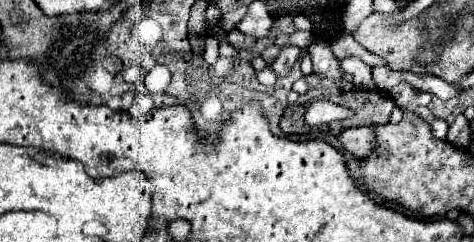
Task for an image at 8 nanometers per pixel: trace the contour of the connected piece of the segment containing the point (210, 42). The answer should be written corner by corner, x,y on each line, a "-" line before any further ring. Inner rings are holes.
208,36
208,38
206,38
204,60
206,60
208,64
214,64
214,62
216,62
216,58
218,58
218,40
216,40
216,38
212,38
212,36

